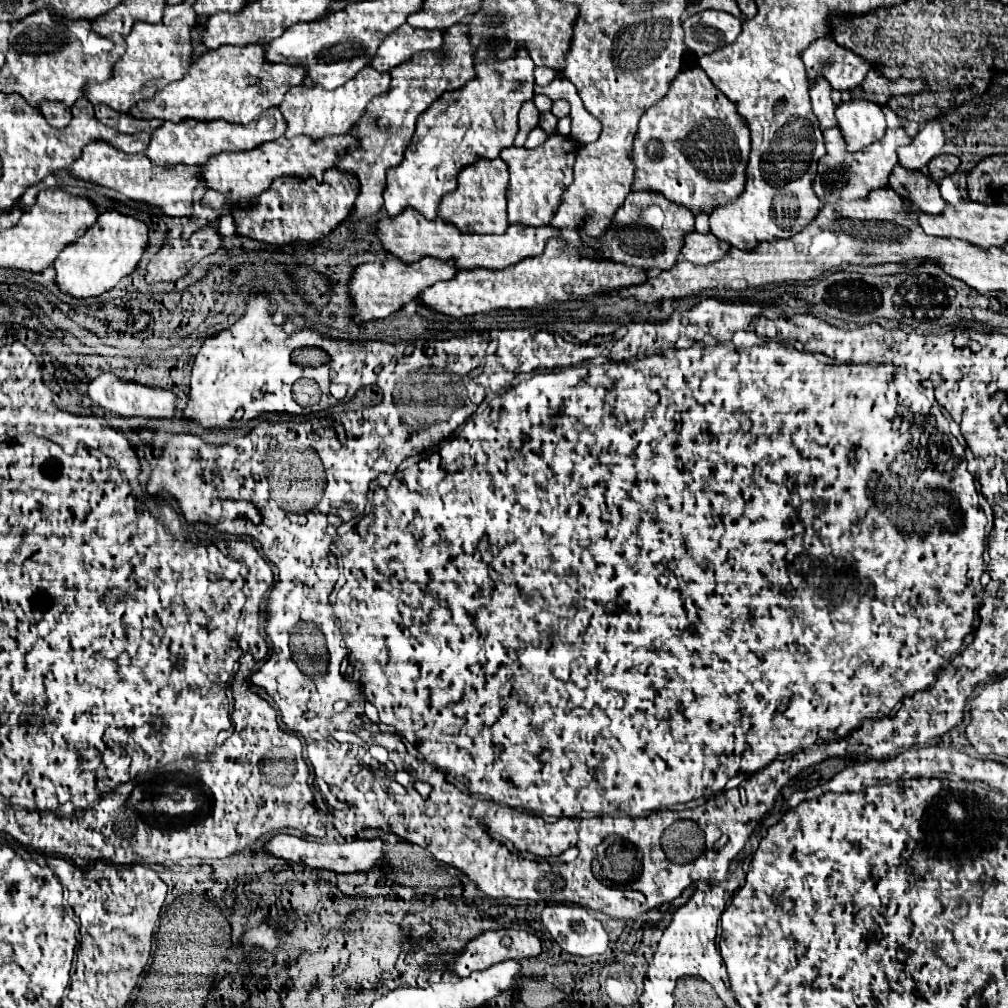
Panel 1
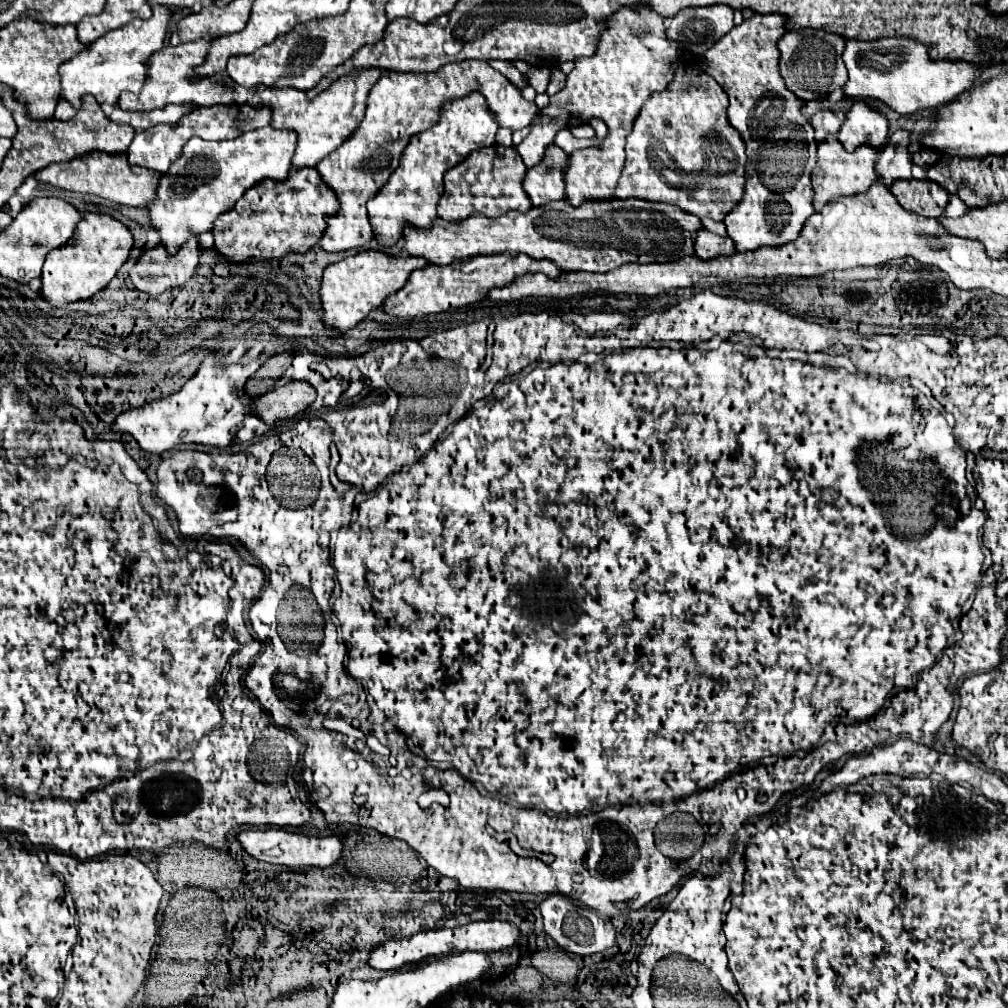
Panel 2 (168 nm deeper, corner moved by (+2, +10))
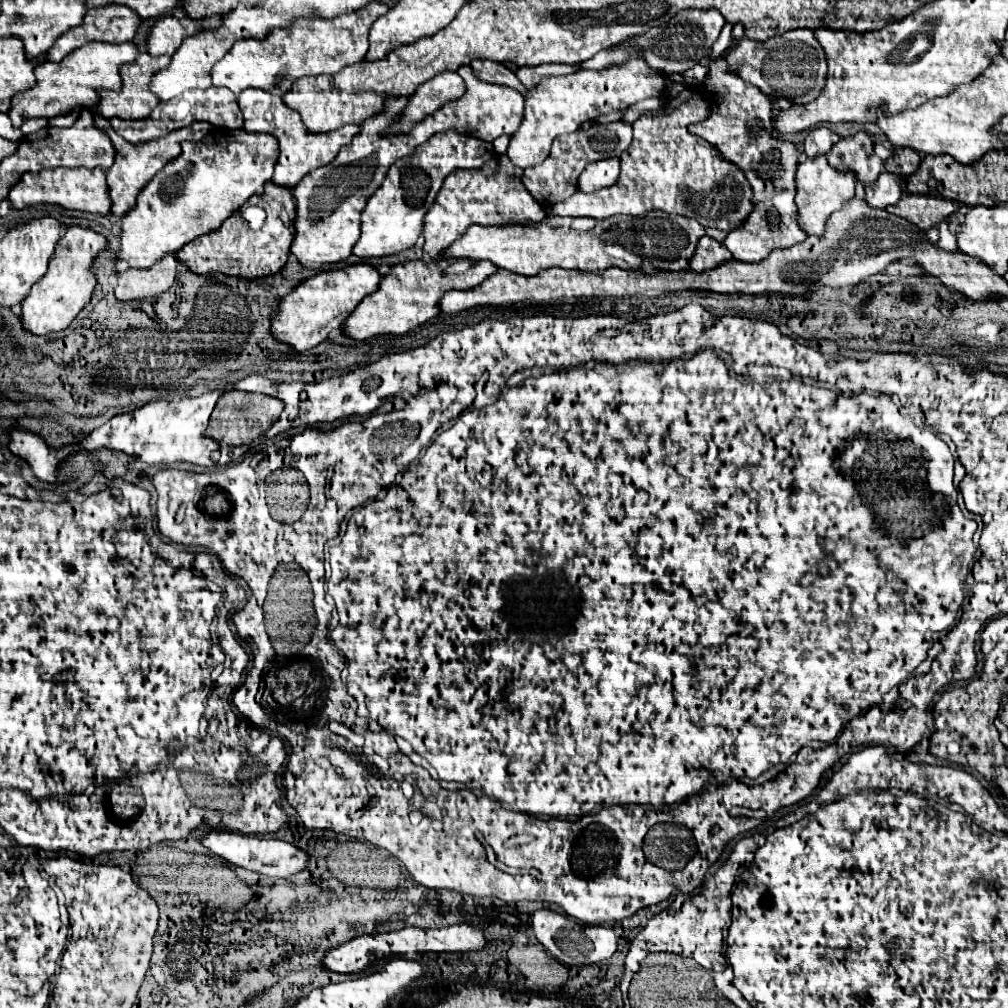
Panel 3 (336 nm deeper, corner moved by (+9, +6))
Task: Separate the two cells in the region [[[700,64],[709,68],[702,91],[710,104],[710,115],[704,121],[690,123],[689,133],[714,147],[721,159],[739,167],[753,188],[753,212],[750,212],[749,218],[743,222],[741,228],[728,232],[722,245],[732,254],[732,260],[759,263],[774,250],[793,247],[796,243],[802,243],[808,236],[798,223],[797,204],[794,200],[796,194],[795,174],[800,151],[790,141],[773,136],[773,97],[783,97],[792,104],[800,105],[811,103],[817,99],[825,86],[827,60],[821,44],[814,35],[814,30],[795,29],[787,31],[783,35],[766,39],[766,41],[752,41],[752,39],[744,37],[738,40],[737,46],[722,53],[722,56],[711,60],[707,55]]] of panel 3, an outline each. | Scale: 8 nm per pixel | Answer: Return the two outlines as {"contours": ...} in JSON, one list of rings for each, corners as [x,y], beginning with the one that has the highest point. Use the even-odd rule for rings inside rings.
{"contours":[[[[795,29],[766,41],[744,37],[737,46],[722,53],[728,71],[757,87],[764,95],[783,97],[792,104],[805,105],[821,94],[827,77],[827,60],[821,44],[811,29]]],[[[707,55],[700,64],[709,68],[702,91],[710,104],[710,115],[704,121],[690,123],[689,133],[714,147],[721,159],[739,167],[753,188],[753,212],[741,228],[728,232],[722,245],[732,254],[732,260],[759,263],[774,250],[793,247],[808,236],[798,223],[794,200],[800,151],[790,141],[773,136],[773,97],[728,71],[722,56],[711,60]]]]}

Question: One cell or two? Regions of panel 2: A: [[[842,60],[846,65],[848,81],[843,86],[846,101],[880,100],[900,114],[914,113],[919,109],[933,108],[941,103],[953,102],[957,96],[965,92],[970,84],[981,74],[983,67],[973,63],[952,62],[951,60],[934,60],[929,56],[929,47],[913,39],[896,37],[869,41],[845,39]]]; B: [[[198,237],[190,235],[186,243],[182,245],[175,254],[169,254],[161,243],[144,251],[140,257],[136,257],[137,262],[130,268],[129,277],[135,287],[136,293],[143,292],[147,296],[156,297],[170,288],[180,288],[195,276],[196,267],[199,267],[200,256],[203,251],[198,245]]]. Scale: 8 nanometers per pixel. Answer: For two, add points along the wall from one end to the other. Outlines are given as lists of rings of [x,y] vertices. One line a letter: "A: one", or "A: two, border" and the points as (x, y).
A: one
B: one

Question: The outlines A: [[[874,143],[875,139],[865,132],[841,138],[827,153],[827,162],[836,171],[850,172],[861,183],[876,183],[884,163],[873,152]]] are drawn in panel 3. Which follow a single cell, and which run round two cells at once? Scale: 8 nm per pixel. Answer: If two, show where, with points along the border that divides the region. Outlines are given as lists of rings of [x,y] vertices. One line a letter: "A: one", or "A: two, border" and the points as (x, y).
A: one

